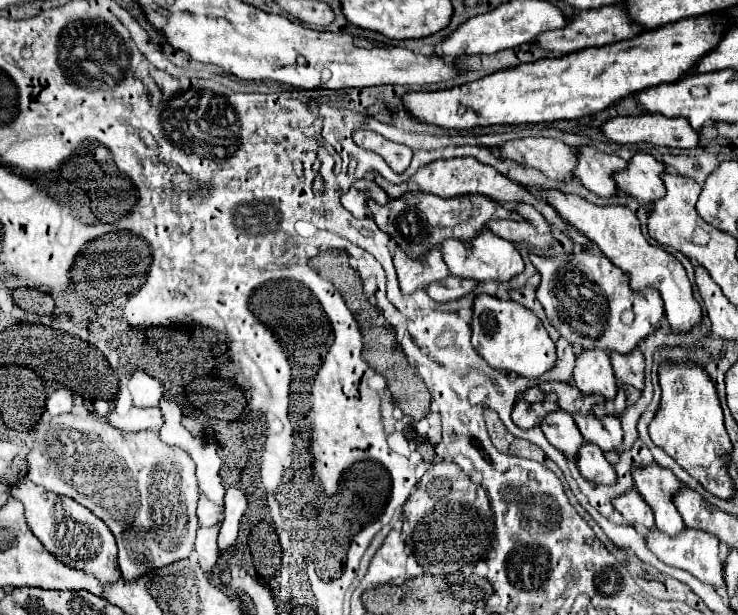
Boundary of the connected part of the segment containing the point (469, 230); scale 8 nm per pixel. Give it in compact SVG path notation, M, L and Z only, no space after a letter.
M406 193L398 199L392 199L386 207L368 201L368 209L372 213L372 219L376 225L390 235L390 239L406 251L408 257L420 259L426 255L432 247L440 247L446 239L458 239L458 241L472 241L478 233L488 227L488 221L492 219L512 219L522 221L522 215L506 209L498 203L494 203L488 195L462 195L462 197L434 197L430 193Z

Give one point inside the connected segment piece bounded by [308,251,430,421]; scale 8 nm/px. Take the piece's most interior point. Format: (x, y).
(381, 351)

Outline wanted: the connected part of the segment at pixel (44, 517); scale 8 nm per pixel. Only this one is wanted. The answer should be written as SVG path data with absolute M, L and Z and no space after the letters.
M18 483L12 487L12 497L20 499L26 507L26 521L44 549L54 555L60 563L94 575L102 585L116 583L120 577L118 559L116 559L116 541L110 529L84 505L76 503L70 497L54 495L44 491L34 483Z

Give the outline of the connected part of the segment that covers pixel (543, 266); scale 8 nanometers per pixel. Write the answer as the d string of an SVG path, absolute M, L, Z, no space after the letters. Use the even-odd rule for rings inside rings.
M588 243L580 253L558 257L562 259L530 255L530 261L542 275L536 297L542 303L550 325L554 325L572 345L630 355L640 341L660 327L664 305L658 293L654 293L654 289L650 289L650 293L630 293L626 275L604 255L594 255L592 243ZM622 317L632 317L632 321L624 323Z

